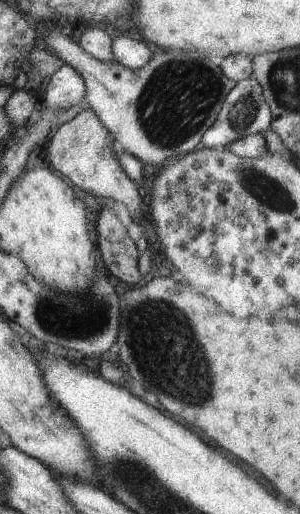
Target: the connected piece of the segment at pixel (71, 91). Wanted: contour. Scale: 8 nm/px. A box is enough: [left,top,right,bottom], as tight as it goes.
[37,63,86,110]

